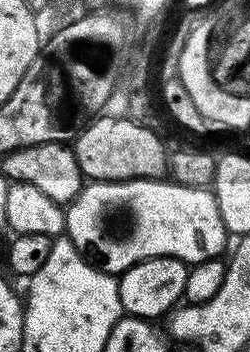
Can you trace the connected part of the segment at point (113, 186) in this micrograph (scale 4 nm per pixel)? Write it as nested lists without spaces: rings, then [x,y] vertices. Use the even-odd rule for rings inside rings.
[[[162,177],[87,182],[82,192],[65,208],[65,212],[65,234],[74,243],[74,248],[91,263],[115,277],[121,276],[132,265],[152,257],[171,255],[173,259],[182,259],[188,265],[217,259],[223,254],[221,251],[225,249],[228,240],[228,232],[220,217],[218,199],[213,190],[180,185]]]

